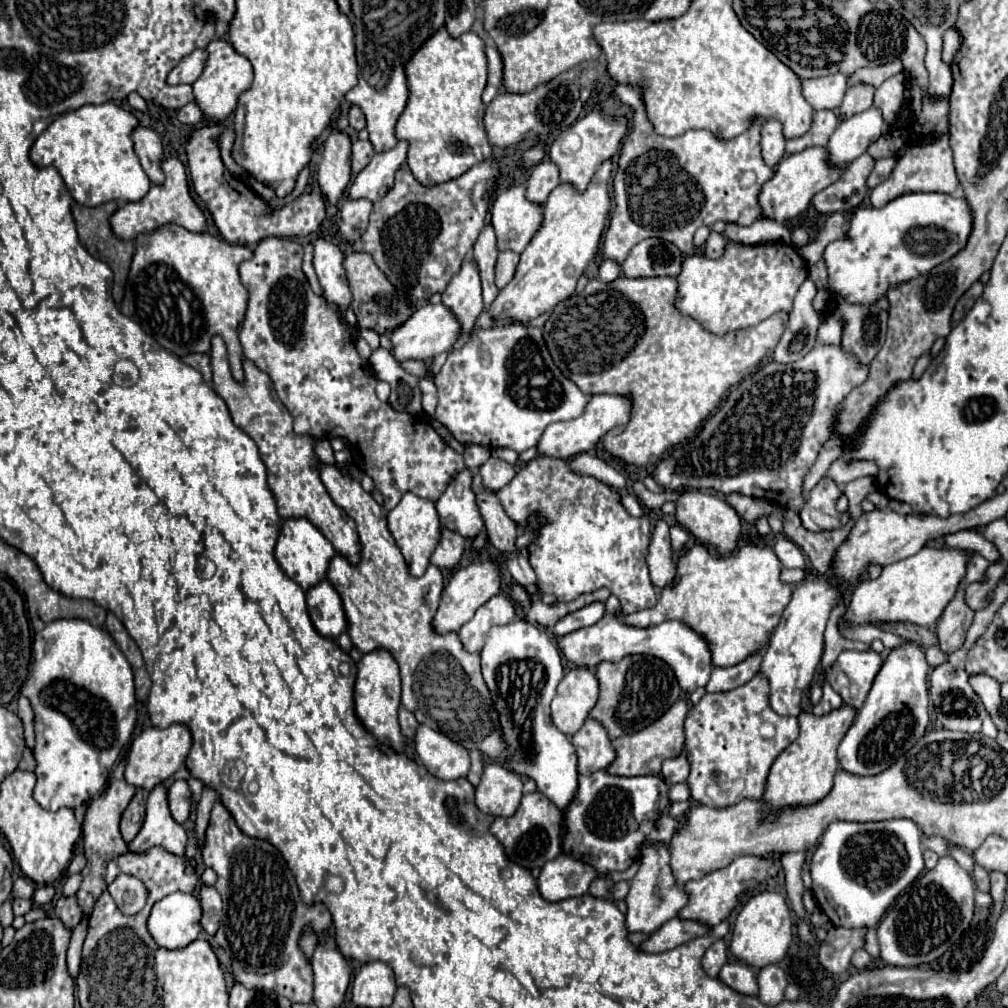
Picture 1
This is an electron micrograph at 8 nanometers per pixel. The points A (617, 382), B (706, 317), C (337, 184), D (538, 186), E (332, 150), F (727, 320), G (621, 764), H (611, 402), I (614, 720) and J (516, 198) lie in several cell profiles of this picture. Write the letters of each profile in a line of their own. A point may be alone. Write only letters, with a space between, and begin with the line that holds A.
A
B F
C E
D
G
H
I
J

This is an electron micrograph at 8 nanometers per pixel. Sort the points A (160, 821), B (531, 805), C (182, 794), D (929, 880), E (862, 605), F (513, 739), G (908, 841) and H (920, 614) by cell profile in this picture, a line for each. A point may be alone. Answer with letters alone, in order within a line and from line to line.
A
B
C
D
E H
F
G

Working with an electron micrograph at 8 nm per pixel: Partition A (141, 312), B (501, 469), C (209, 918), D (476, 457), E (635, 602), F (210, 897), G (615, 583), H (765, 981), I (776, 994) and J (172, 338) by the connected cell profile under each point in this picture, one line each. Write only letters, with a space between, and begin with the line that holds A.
A J
B
C F
D
E G
H I

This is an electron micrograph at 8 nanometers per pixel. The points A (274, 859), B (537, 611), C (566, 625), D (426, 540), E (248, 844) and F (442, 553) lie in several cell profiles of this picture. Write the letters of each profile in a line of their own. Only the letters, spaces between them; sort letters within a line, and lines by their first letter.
A E
B
C
D
F

